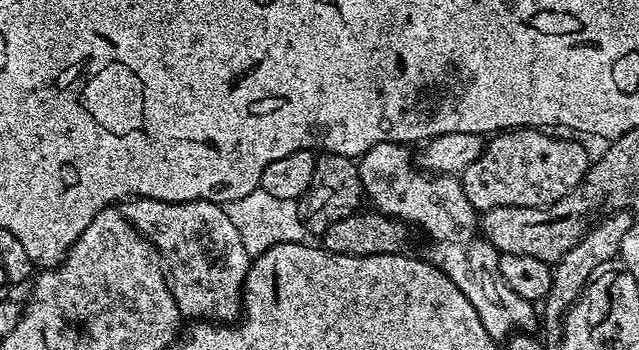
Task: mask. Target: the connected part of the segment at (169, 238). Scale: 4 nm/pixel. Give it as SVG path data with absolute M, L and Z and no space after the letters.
M129 199L123 204L122 214L165 260L172 262L170 267L170 286L172 296L180 309L181 316L200 321L230 325L237 322L243 314L243 291L249 273L252 256L246 251L241 236L226 215L221 204L198 201L154 201L153 199Z

